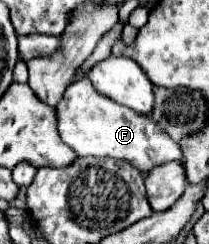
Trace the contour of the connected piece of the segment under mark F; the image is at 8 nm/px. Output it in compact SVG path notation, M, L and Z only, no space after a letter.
M86 77L66 87L60 103L56 105L56 111L62 141L82 157L90 155L90 157L124 159L140 173L148 173L150 169L162 163L182 159L178 143L174 143L172 137L164 133L150 117L140 115L120 103L114 103L106 95L100 95Z

